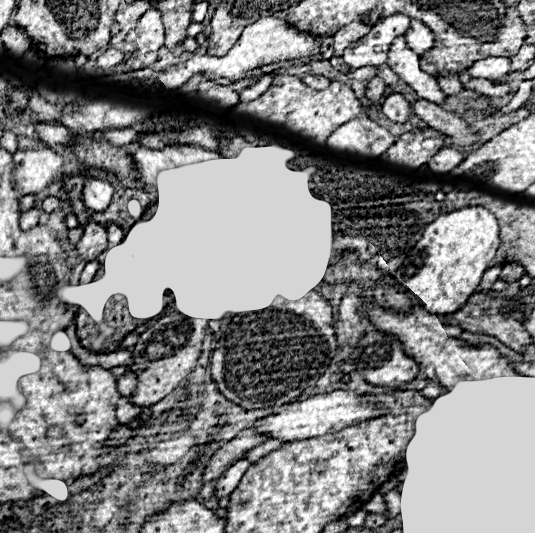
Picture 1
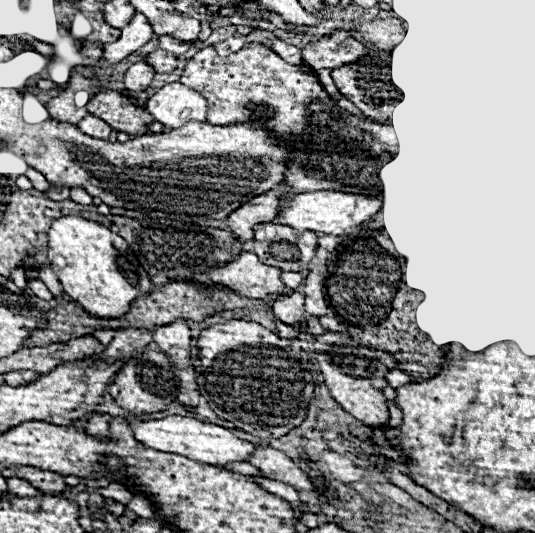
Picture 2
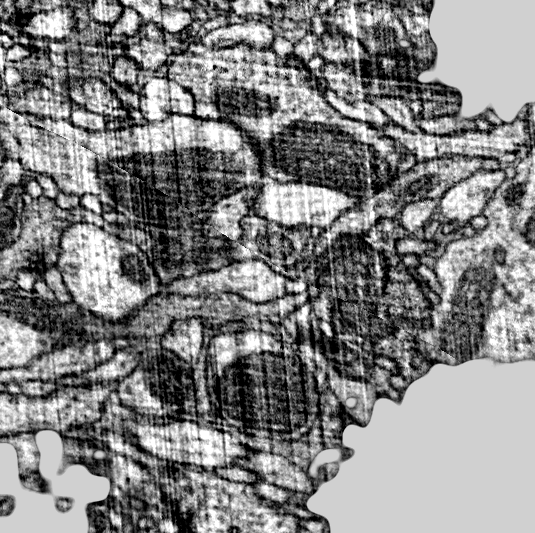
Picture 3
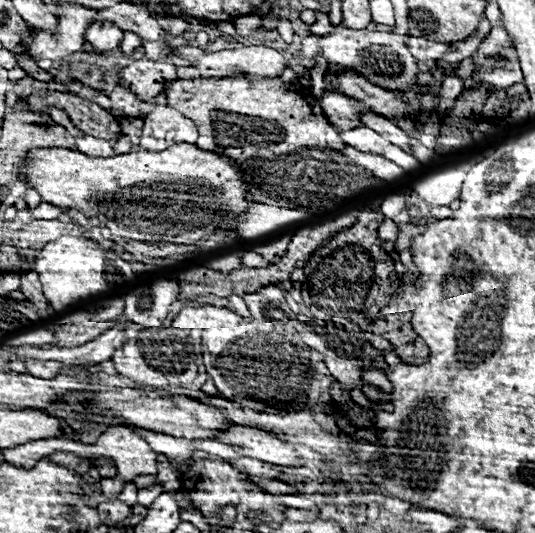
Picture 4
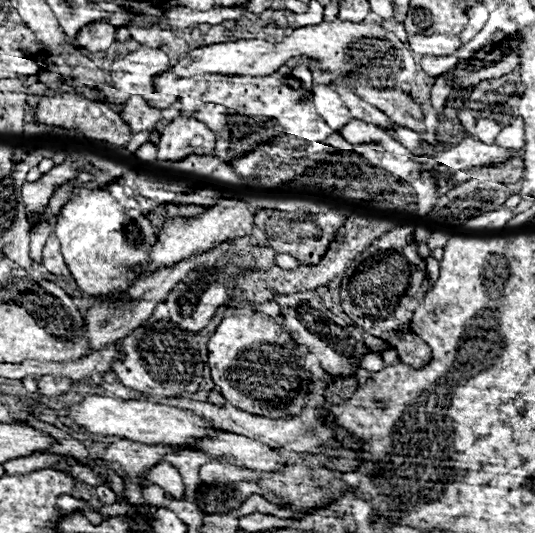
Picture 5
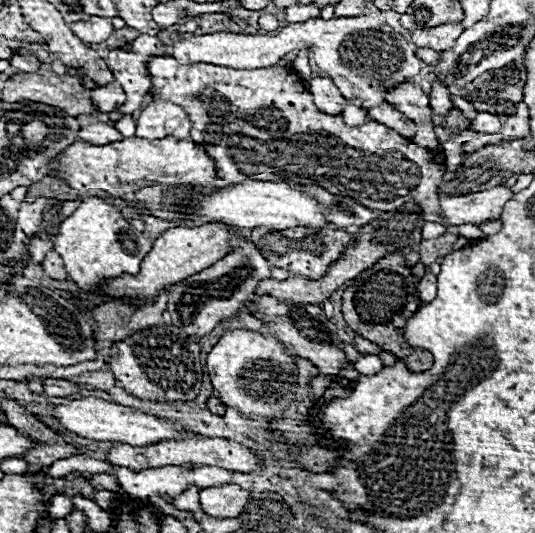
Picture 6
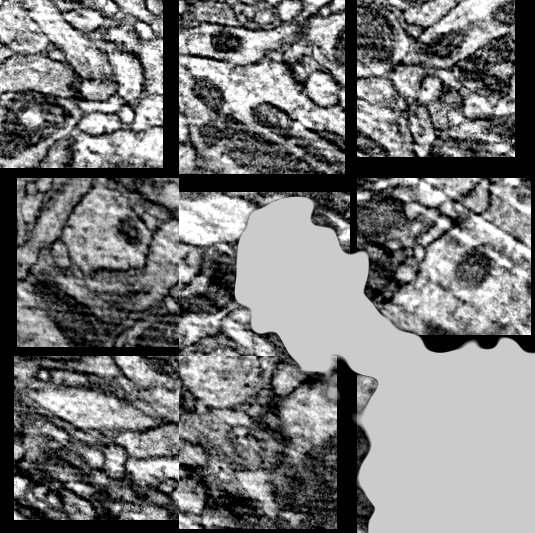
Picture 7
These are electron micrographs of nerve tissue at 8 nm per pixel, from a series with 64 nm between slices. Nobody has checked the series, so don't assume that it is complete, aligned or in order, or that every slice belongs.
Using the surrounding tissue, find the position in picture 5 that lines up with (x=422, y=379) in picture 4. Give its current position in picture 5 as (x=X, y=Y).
(x=424, y=384)

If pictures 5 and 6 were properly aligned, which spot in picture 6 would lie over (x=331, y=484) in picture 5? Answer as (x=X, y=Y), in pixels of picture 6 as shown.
(x=331, y=485)

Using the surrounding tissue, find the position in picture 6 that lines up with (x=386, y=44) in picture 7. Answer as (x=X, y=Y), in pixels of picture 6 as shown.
(x=394, y=67)

